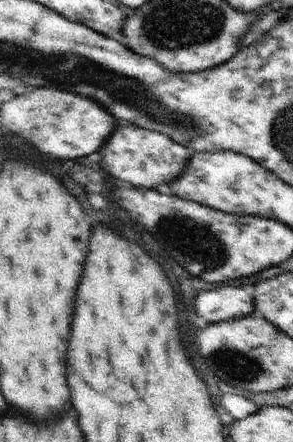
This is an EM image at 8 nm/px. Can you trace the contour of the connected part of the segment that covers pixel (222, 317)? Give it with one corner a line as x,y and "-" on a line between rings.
234,284
200,293
196,309
208,323
229,322
256,314
254,296

